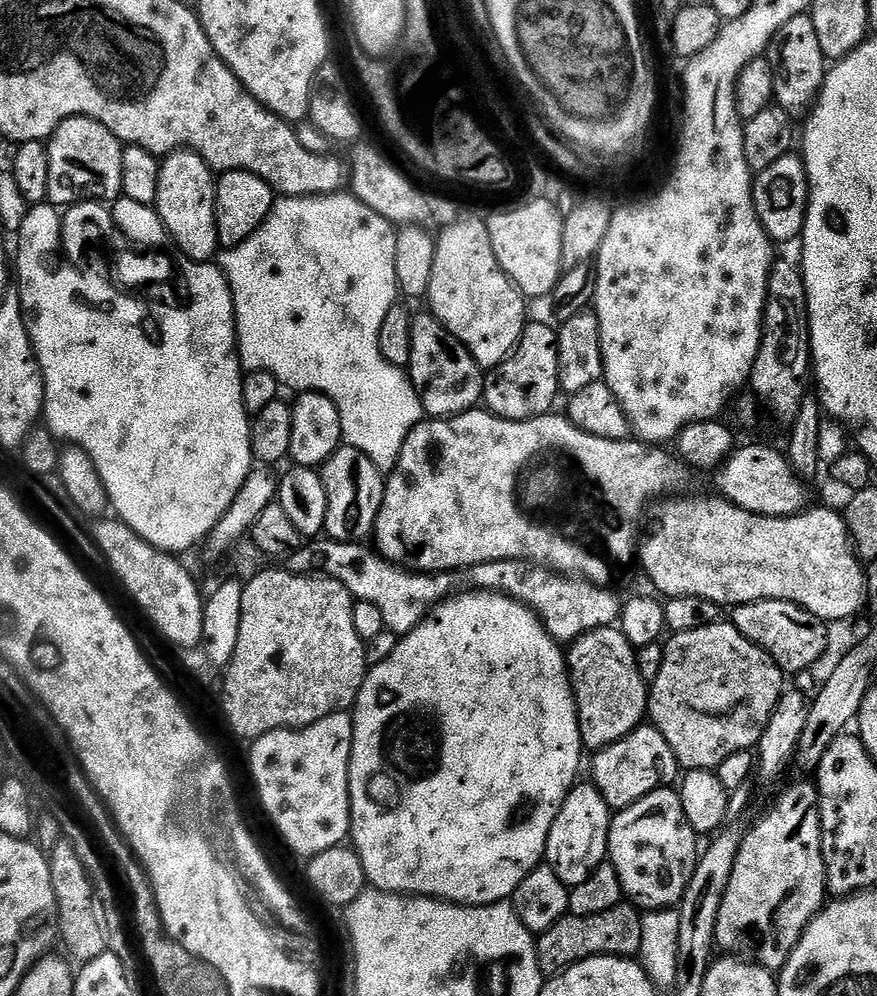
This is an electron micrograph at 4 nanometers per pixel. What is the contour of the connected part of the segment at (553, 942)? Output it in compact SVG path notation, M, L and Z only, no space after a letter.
M621 902L614 910L593 916L566 915L549 932L539 937L536 956L545 973L556 974L591 956L635 957L642 946L642 912L631 902Z

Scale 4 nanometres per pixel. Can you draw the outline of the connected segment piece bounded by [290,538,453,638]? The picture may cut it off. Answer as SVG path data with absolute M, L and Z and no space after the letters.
M320 538L309 544L312 544L309 548L308 545L301 546L298 551L291 553L291 571L301 574L323 573L342 582L342 586L350 590L353 601L365 600L366 603L373 604L380 611L381 618L388 623L389 630L397 632L397 637L400 638L414 631L437 604L449 599L453 591L451 575L425 574L411 571L404 566L397 566L375 551L367 552L364 549L365 545L360 542L347 544Z

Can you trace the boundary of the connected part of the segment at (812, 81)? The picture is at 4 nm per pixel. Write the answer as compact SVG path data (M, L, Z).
M811 15L790 18L790 22L778 30L770 45L770 59L773 63L775 103L794 118L807 117L824 87L826 75L826 61Z

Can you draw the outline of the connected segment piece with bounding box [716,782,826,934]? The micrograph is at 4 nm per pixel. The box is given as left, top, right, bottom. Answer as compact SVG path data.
M815 783L792 784L776 800L776 805L757 822L747 829L741 848L738 850L737 860L734 862L733 876L722 898L721 909L718 910L716 932L726 934L730 924L746 924L746 914L750 918L764 920L772 906L779 912L785 911L786 905L794 898L798 884L808 884L810 876L816 876L818 886L822 886L822 872L826 872L824 865L824 829L820 827L820 793Z

